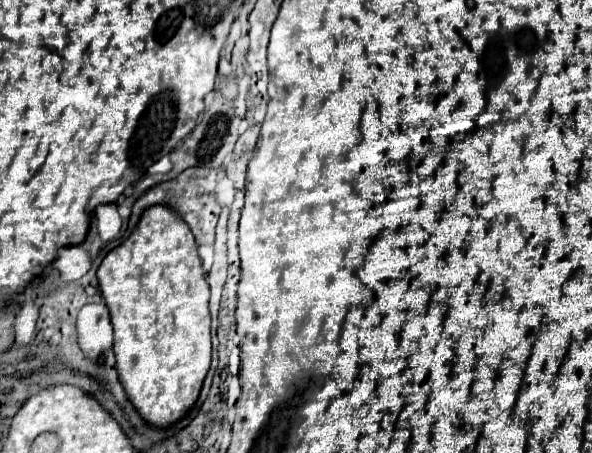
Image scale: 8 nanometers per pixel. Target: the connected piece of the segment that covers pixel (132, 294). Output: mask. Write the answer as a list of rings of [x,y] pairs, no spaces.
[[[149,206],[141,214],[135,232],[103,258],[97,278],[115,330],[113,352],[117,358],[119,380],[139,414],[149,424],[167,428],[183,418],[195,404],[211,364],[209,278],[203,272],[195,236],[171,206]]]

